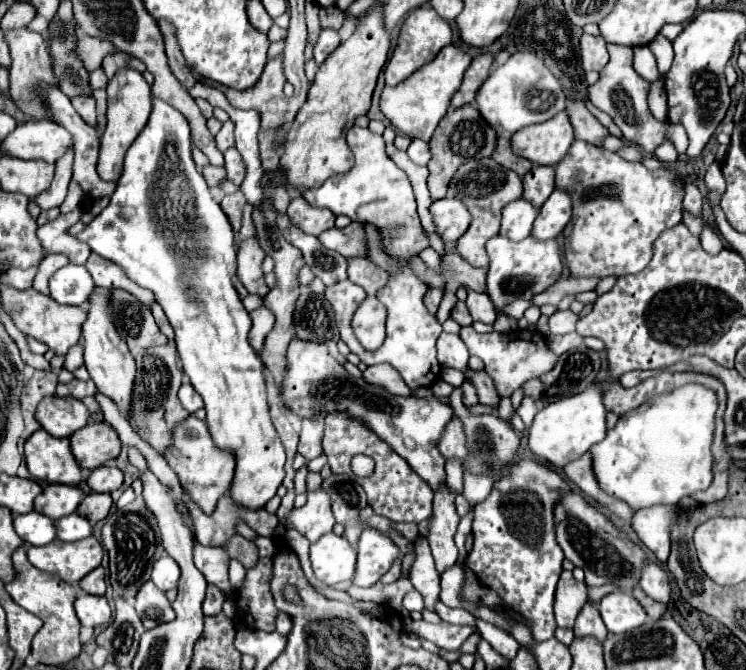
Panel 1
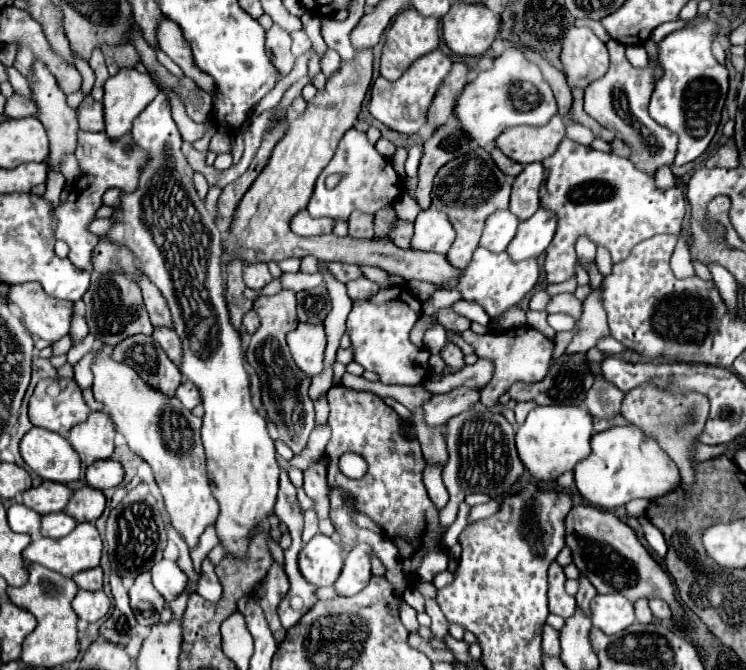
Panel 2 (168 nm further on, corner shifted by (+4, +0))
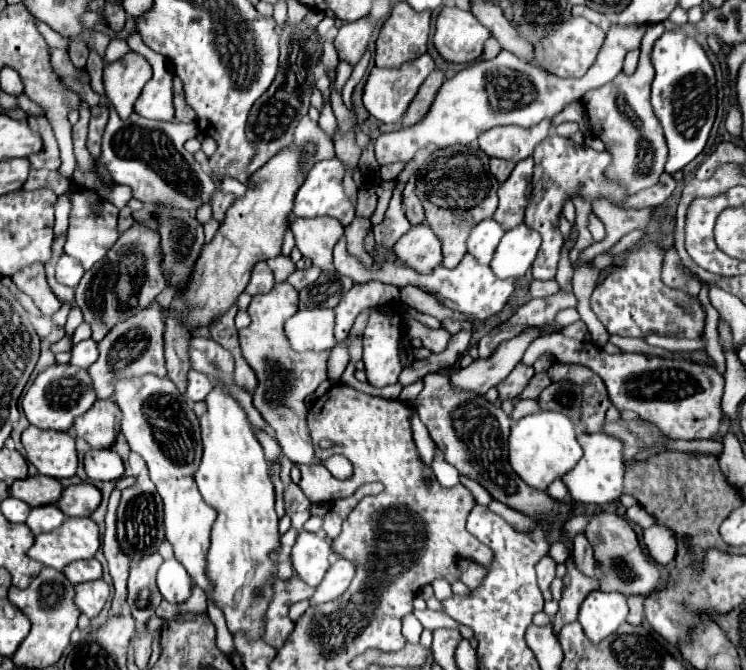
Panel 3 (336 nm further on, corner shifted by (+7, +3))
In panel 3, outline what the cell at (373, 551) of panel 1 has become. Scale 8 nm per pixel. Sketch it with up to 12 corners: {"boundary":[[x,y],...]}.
{"boundary":[[343,557],[329,567],[311,599],[333,601],[349,587],[355,565]]}

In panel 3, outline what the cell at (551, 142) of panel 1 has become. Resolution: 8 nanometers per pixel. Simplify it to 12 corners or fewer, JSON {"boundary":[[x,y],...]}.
{"boundary":[[493,127],[479,135],[489,155],[519,163],[533,155],[551,129]]}

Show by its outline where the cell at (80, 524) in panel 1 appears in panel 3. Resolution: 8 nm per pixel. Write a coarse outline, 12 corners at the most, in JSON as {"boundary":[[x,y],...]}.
{"boundary":[[57,505],[31,509],[33,535],[57,529],[65,515]]}

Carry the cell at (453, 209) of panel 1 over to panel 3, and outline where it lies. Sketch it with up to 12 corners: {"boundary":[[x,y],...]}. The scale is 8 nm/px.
{"boundary":[[427,223],[411,227],[393,251],[399,263],[429,273],[443,261]]}

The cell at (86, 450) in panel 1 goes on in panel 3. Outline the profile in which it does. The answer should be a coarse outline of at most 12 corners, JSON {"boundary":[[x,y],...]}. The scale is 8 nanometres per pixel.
{"boundary":[[97,399],[75,419],[77,435],[109,449],[119,419],[113,399]]}

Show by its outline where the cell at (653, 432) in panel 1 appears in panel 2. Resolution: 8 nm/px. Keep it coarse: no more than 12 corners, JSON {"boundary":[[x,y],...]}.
{"boundary":[[636,424],[592,436],[574,468],[598,508],[656,500],[680,486],[660,444]]}

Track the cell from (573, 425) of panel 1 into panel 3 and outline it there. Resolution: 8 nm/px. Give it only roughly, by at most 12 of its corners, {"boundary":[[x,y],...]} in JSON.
{"boundary":[[563,413],[511,425],[509,463],[545,491],[583,449]]}

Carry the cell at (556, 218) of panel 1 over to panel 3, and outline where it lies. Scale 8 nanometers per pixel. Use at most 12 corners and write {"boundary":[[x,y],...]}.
{"boundary":[[525,223],[507,231],[493,255],[499,279],[521,279],[541,237]]}

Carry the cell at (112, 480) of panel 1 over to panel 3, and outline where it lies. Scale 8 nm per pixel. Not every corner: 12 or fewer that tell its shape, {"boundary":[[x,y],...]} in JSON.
{"boundary":[[91,449],[85,471],[93,481],[117,481],[125,467],[113,449]]}

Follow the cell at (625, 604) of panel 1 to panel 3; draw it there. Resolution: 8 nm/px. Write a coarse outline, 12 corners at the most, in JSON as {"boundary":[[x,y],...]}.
{"boundary":[[593,591],[579,609],[579,623],[599,643],[625,623],[625,595]]}

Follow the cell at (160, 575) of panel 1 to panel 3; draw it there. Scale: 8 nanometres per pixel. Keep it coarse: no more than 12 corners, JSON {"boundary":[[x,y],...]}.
{"boundary":[[175,559],[159,567],[157,587],[169,603],[191,595],[189,573]]}

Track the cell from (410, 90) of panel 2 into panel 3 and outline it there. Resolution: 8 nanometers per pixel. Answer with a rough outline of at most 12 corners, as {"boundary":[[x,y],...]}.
{"boundary":[[425,53],[399,69],[373,67],[365,109],[397,123],[435,69]]}

